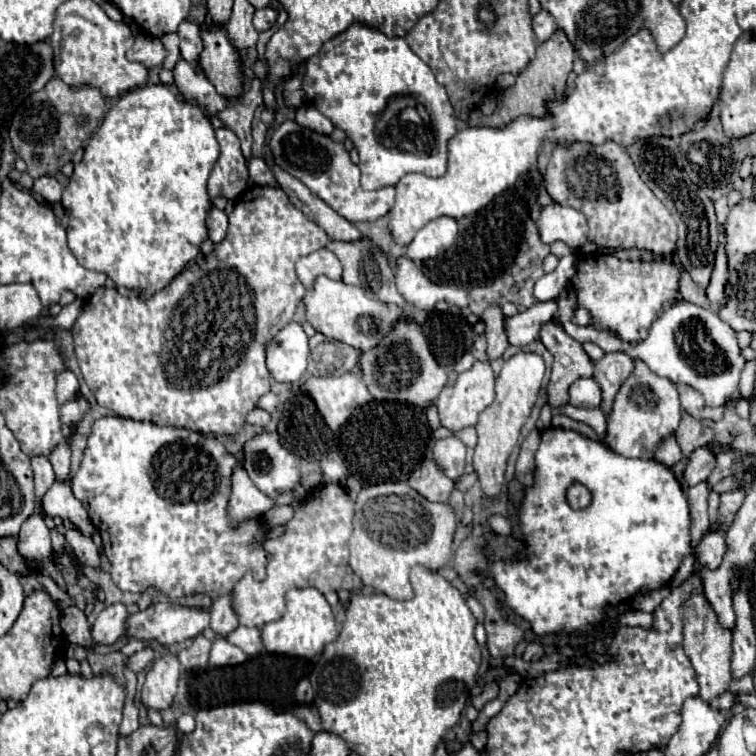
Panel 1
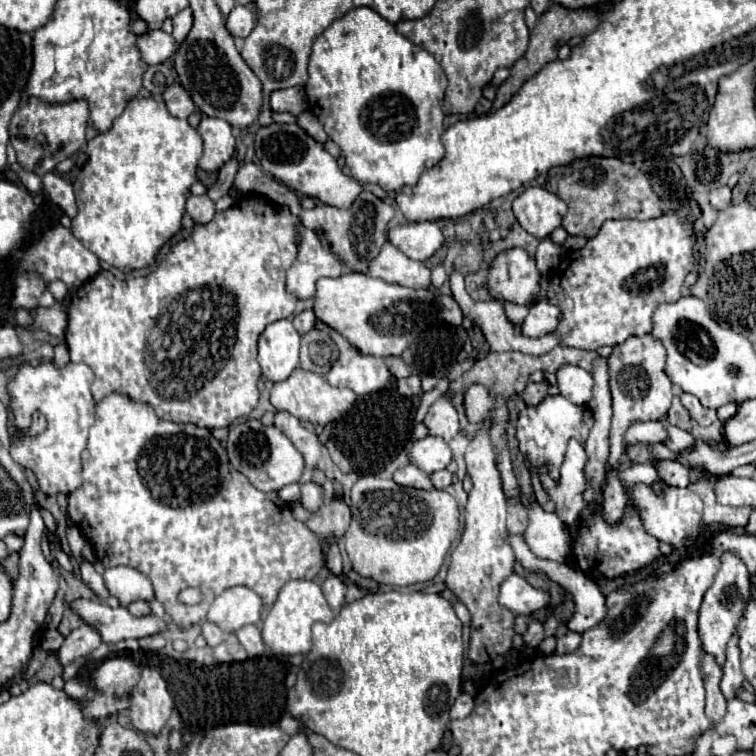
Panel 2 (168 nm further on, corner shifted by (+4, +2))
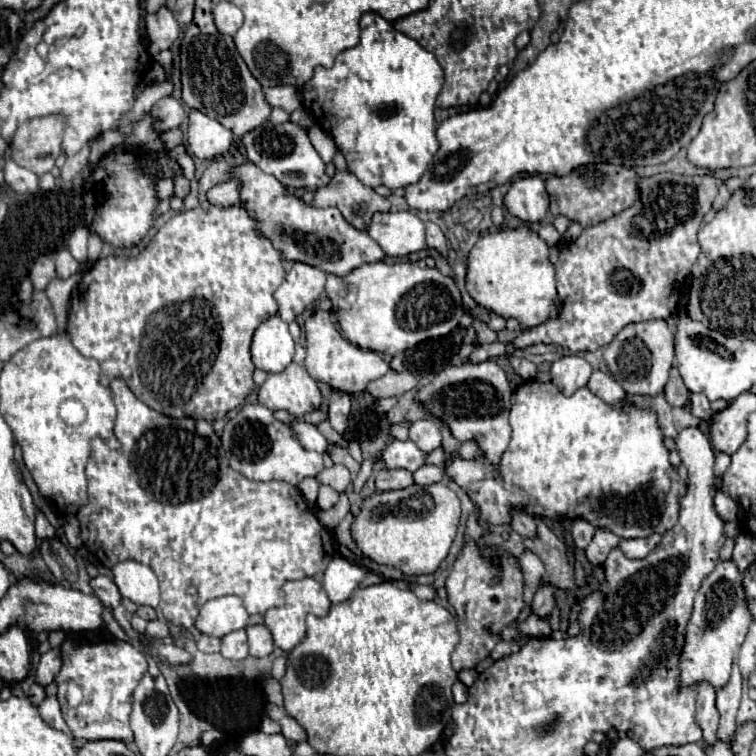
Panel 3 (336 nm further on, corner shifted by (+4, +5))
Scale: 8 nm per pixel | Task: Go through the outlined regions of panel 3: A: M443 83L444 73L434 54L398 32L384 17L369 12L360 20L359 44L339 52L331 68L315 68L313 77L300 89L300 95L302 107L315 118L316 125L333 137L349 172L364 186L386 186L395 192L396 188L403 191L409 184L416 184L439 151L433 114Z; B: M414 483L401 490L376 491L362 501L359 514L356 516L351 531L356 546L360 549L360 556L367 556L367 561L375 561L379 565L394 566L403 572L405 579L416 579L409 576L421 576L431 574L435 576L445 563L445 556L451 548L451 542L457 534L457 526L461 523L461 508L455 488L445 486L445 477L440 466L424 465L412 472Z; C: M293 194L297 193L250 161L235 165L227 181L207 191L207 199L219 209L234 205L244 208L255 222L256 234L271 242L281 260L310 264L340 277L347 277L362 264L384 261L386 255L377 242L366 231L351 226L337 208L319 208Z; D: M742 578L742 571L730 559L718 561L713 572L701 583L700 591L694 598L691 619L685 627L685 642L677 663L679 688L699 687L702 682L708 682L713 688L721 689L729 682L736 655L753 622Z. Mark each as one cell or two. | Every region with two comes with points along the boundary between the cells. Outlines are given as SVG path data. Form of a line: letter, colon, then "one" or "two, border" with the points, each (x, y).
A: one
B: two, border (444, 482), (435, 481), (429, 485), (413, 483)
C: two, border (229, 178), (233, 178), (240, 186), (238, 204)
D: one

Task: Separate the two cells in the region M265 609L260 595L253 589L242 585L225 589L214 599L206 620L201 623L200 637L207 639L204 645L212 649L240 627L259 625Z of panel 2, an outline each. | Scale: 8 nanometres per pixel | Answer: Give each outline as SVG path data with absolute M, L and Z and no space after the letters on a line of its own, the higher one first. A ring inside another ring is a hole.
M236 585L220 593L211 604L206 620L234 634L240 627L259 625L265 612L260 595L249 587Z
M204 620L204 622L201 623L201 638L202 635L207 639L207 641L204 641L204 645L209 646L212 649L212 647L216 647L218 643L226 641L230 636L230 633L222 631L221 627L215 625L215 623L210 623L210 621Z

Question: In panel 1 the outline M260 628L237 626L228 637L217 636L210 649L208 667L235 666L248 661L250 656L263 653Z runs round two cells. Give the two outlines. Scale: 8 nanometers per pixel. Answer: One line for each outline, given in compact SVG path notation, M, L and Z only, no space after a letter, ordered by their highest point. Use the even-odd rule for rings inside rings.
M240 625L226 639L242 649L249 657L256 656L264 651L260 628L249 628Z
M217 636L210 649L208 667L220 668L235 666L248 661L249 656L236 645L233 645L226 637Z

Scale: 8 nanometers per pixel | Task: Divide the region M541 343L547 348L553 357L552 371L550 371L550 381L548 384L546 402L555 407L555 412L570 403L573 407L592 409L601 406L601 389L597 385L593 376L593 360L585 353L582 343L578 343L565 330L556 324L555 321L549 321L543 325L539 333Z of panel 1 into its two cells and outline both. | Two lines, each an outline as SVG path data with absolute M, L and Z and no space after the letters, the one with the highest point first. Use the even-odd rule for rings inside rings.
M549 321L539 333L541 343L553 357L546 402L555 407L555 412L569 401L568 389L577 379L593 376L593 360L565 330Z
M592 377L577 379L568 389L569 403L573 407L592 409L601 406L601 389Z

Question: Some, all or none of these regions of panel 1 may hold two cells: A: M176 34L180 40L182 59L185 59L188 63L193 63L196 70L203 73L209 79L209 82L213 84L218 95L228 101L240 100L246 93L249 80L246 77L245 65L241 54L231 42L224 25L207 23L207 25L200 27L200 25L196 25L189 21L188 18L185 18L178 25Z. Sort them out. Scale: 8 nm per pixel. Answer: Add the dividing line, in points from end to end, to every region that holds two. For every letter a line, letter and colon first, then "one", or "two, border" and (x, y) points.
A: two, border (201, 27), (199, 33), (203, 47), (195, 64)

